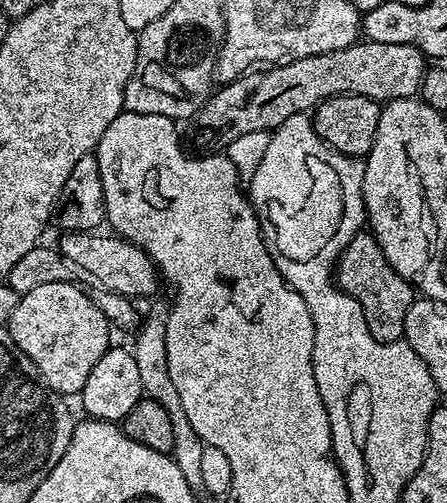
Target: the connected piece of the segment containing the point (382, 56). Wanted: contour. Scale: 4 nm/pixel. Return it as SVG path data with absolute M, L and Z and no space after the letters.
M357 41L349 47L324 51L321 55L311 55L295 59L289 63L277 63L267 69L253 69L233 83L217 86L200 112L194 116L192 139L200 149L226 149L230 141L243 137L245 133L275 131L286 117L294 117L311 112L326 99L336 95L361 95L362 97L387 101L390 99L411 99L419 92L426 70L426 56L414 45L382 45L382 41Z

